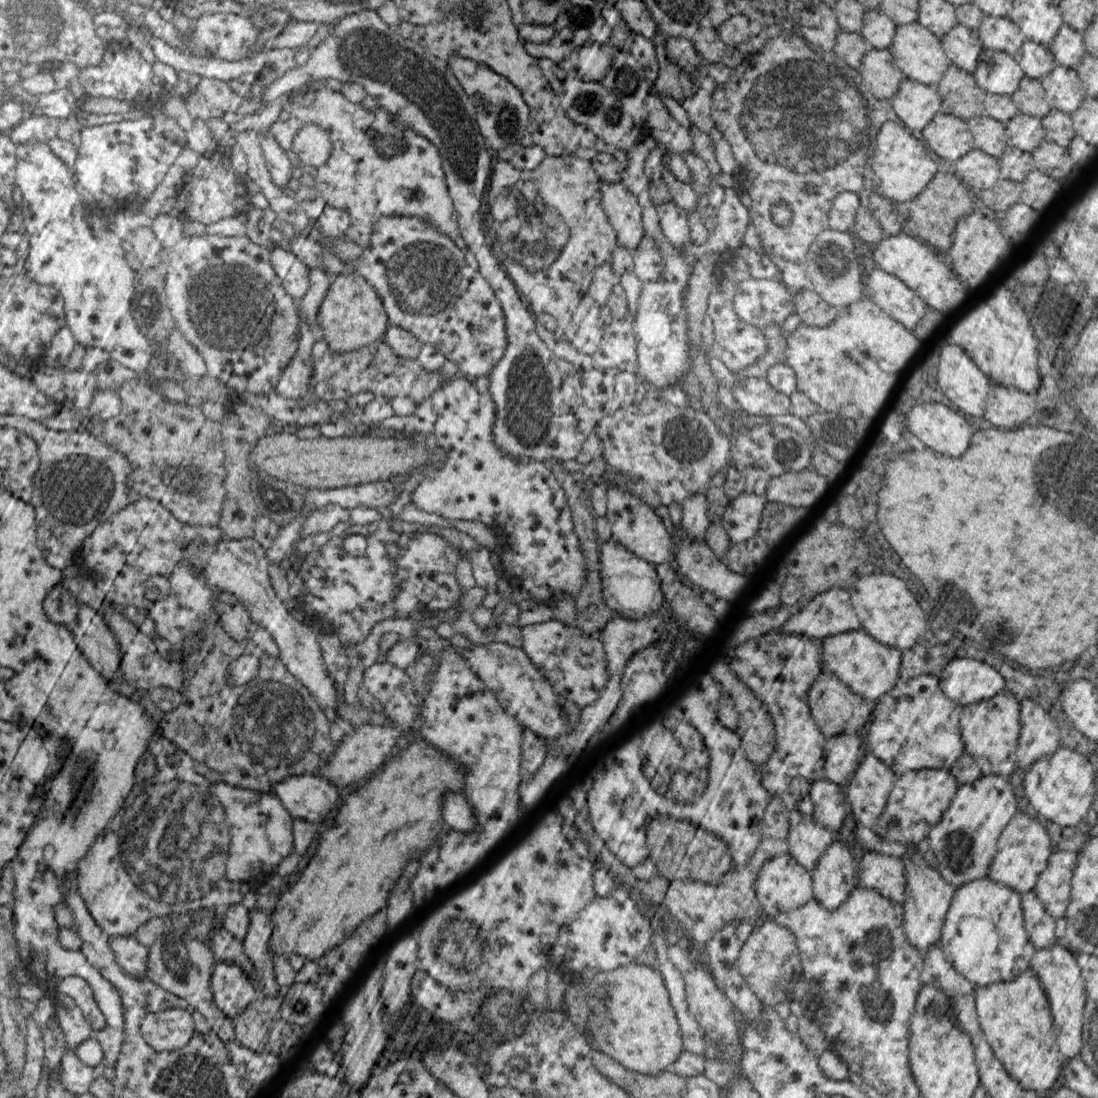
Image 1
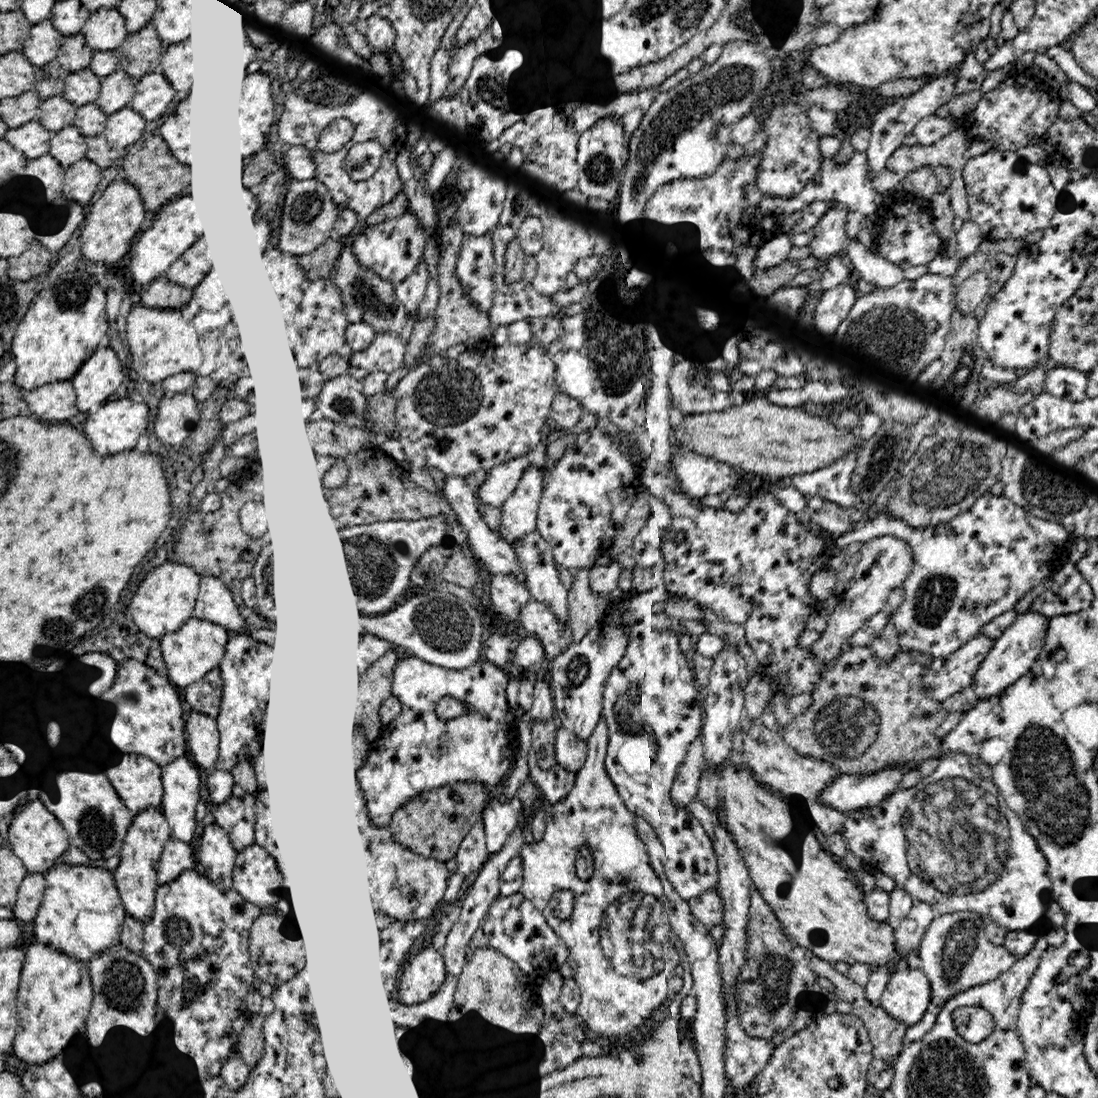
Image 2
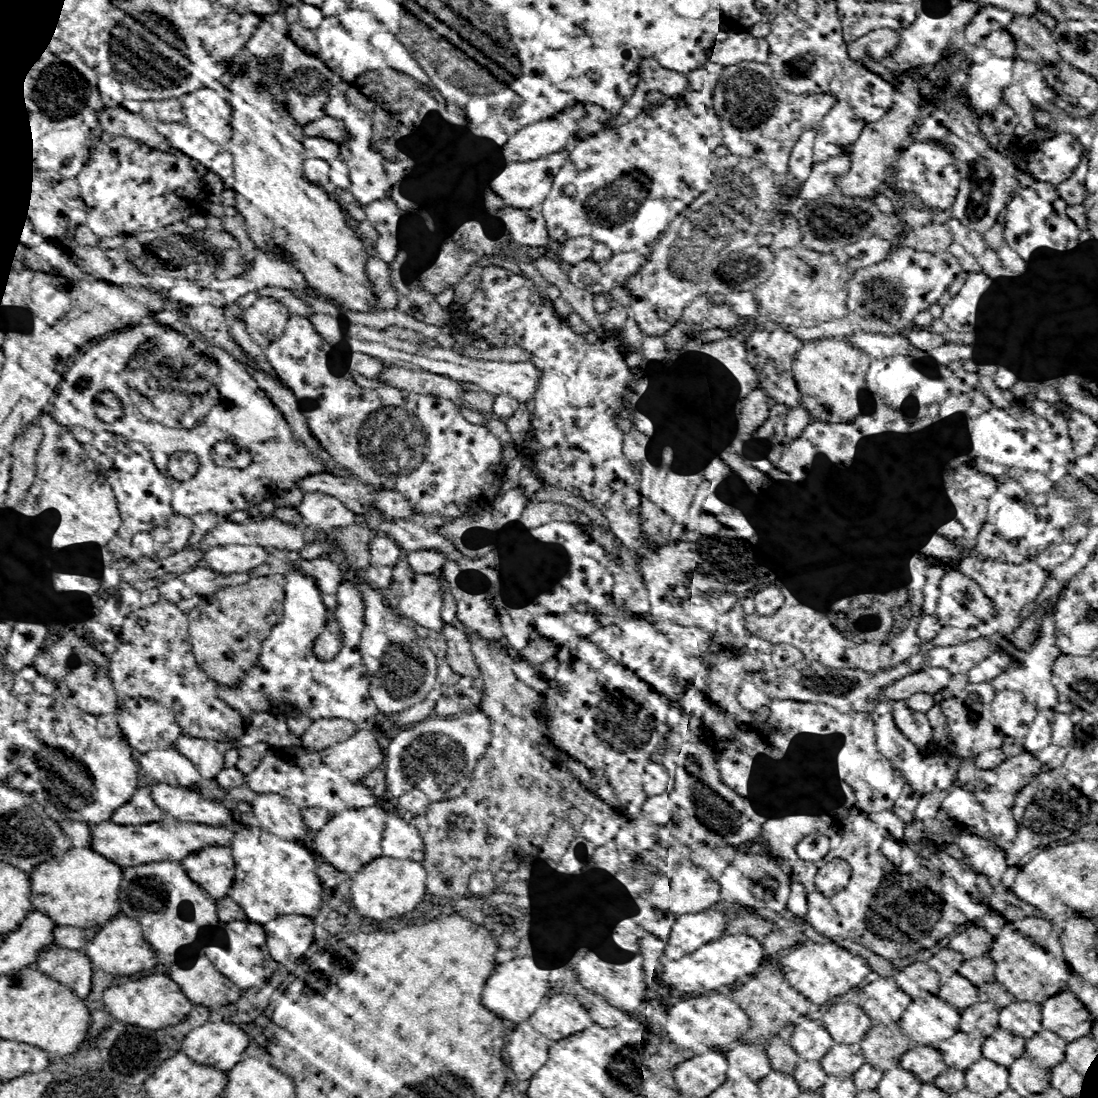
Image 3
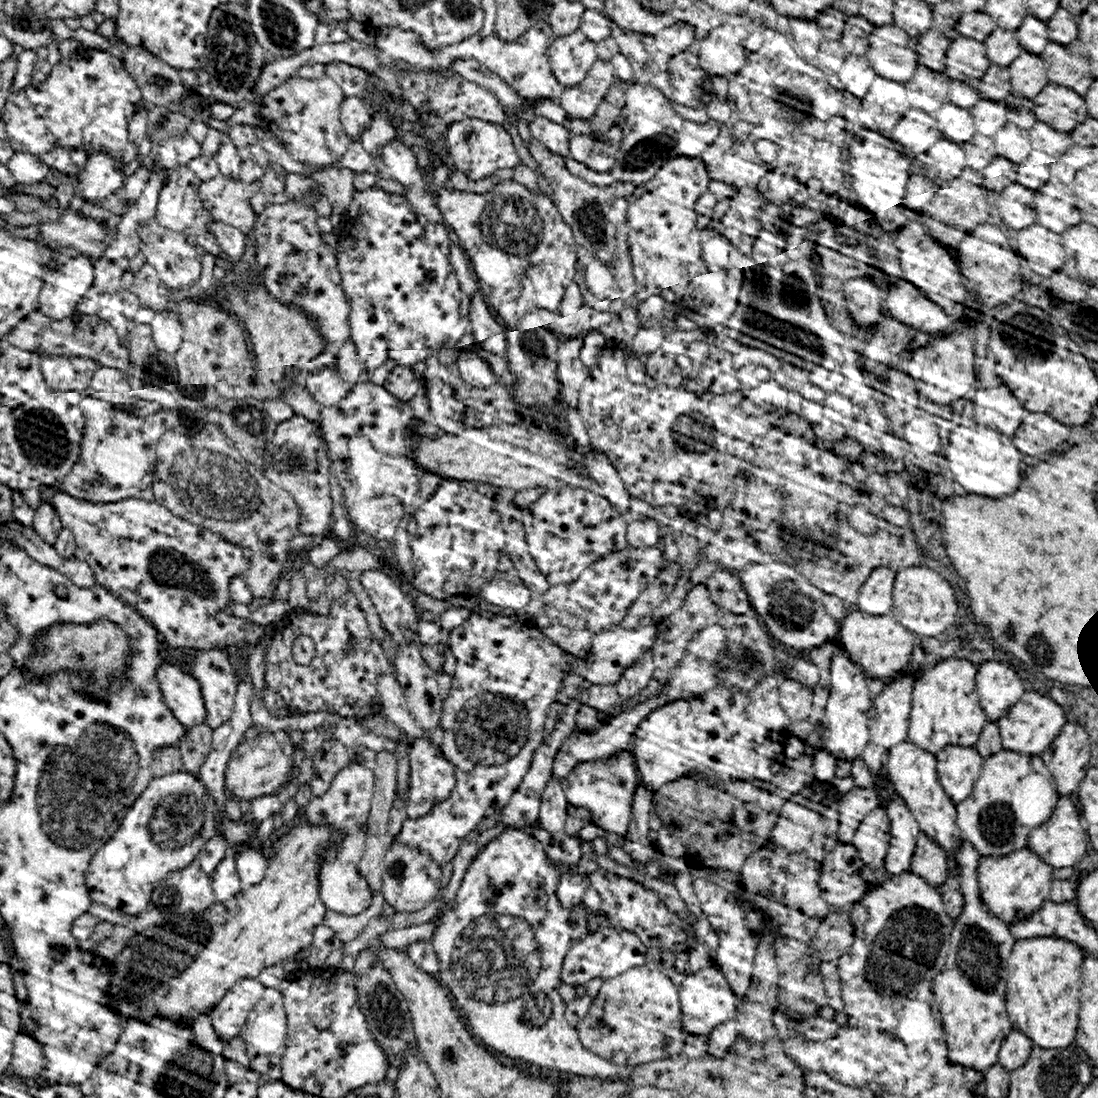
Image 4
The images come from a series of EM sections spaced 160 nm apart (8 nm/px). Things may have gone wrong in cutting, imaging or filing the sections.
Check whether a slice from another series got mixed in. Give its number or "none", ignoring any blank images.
none

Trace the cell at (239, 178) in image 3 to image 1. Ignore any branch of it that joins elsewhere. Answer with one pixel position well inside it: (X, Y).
(394, 816)

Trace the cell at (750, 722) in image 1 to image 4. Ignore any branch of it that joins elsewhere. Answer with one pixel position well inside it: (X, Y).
(797, 699)

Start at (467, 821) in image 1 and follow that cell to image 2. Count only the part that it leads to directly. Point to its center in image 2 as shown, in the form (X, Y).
(684, 786)

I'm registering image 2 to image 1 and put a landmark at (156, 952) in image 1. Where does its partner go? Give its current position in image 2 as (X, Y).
(978, 947)

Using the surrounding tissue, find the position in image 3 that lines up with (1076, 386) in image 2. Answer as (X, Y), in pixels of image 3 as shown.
(883, 102)

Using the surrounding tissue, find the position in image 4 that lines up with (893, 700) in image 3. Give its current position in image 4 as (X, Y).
(594, 177)

